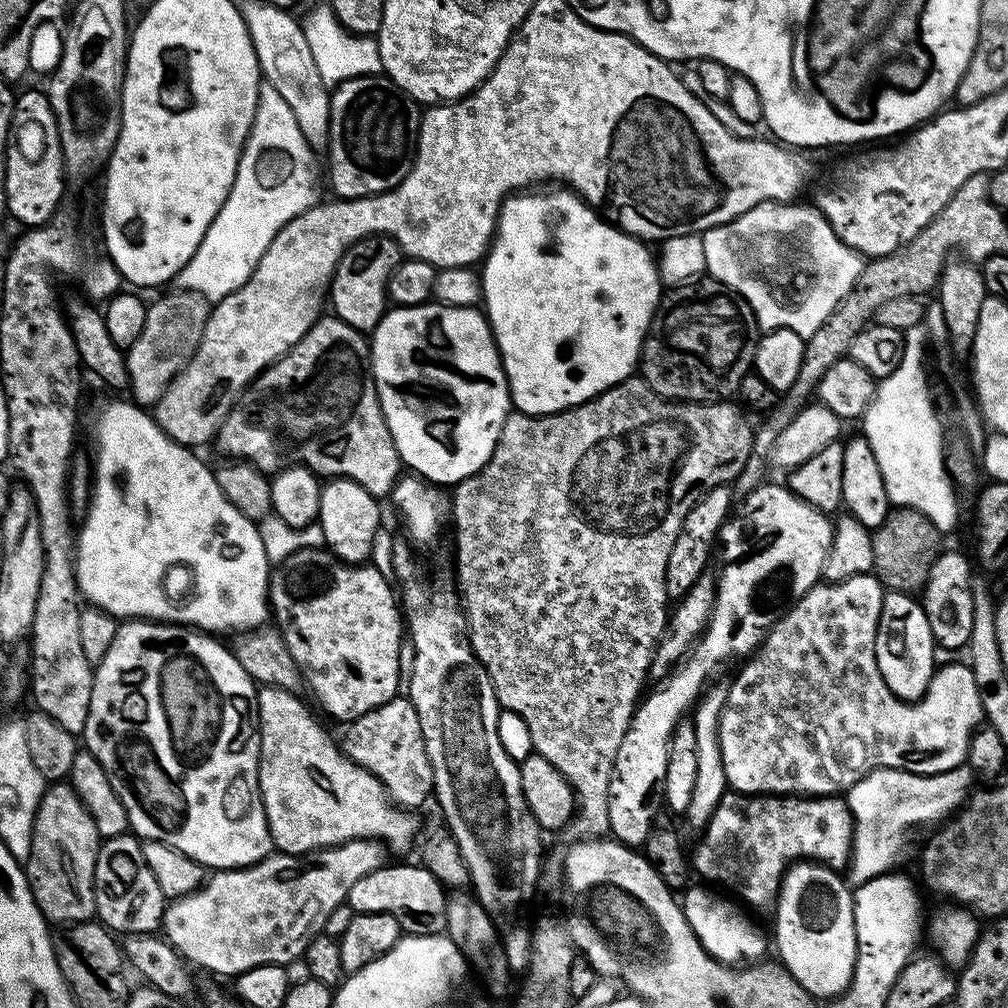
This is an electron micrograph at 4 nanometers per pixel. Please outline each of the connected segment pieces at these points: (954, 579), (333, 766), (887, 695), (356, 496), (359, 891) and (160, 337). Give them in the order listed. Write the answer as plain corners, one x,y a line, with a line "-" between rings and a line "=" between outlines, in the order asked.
941,551
934,566
930,566
930,574
924,583
922,603
926,618
930,618
930,630
941,649
964,648
971,638
974,623
974,598
971,596
974,564
969,557
968,560
960,552
=
261,687
256,694
256,721
260,723
260,793
262,794
262,802
266,810
266,818
268,819
268,829
272,835
272,842
277,853
285,852
291,856
302,856
306,852
314,852
318,848
332,848
336,844
345,844
351,840
378,840
383,842
389,849
392,848
396,852
404,852
417,839
418,833
421,831
421,821
415,820
411,811
398,808
388,798
384,787
380,785
380,780
374,778
374,774
370,774
362,766
358,766
354,761
349,760
343,751
324,733
324,728
318,721
312,717
312,712
306,705
300,701
301,697
294,692
287,692
285,689
274,687
=
846,578
835,582
821,582
815,584
816,592
809,590
802,599
793,604
789,612
785,612
779,620
773,624
763,644
747,657
739,665
740,673
736,681
731,681
728,697
725,700
724,711
720,715
720,748
722,766
725,768
727,787
733,793
745,796
835,796
847,793
866,774
870,774
875,768
897,768
910,774
919,776
937,776
943,772
954,770
959,764
965,763
968,758
968,743
972,741
972,734
981,727
985,719
982,699
979,698
978,685
972,668
964,664
944,664
937,667
932,676
929,688
920,700
914,702
900,700
891,692
882,673
878,670
878,658
876,657
876,631
878,630
878,618
876,612
882,614
882,602
886,591
884,585
876,588
870,580
858,580
=
332,478
321,487
318,523
324,532
327,551
349,566
360,566
371,557
372,543
381,531
380,508
377,497
372,496
358,482
=
420,862
414,864
385,863
383,868
374,870
354,886
350,886
350,894
346,901
353,913
381,912
390,914
400,923
401,929
410,936
438,936
447,926
447,904
449,893
438,878
424,868
=
171,291
148,304
146,326
126,352
131,399
140,406
156,405
173,378
192,361
208,321
209,301
196,292

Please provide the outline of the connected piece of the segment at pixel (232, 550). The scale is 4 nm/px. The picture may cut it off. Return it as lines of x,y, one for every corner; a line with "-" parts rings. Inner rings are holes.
127,399
116,400
108,404
96,416
96,462
94,460
94,479
91,481
91,499
86,509
84,525
78,528
78,543
74,548
74,563
76,565
76,586
85,601
95,606
101,612
117,618
147,618
153,622
171,622
191,626
208,634
232,632
235,628
241,630
258,629
269,619
270,601
268,585
270,583
270,562
266,558
266,550
262,546
259,527
250,518
238,511
228,501
226,494
216,481
215,471
207,468
196,457
193,449
185,448
183,444
174,442
160,429
151,415
148,416
143,407
129,402

